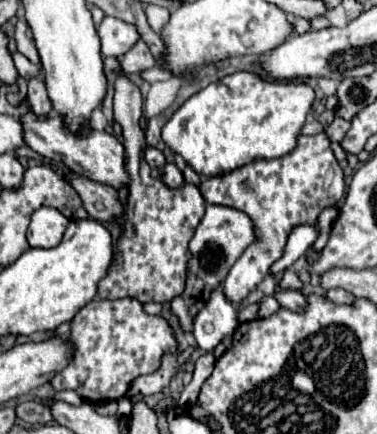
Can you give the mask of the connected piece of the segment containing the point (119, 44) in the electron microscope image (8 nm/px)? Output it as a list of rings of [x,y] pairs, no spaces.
[[[111,16],[103,18],[97,32],[101,38],[103,56],[121,58],[125,52],[129,52],[141,40],[135,24],[129,24],[119,18],[111,18]]]

